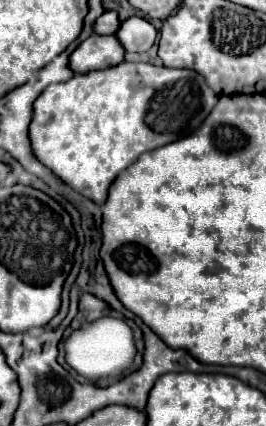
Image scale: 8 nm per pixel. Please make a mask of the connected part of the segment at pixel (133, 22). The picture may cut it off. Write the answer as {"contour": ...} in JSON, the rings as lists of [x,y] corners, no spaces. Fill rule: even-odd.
{"contour":[[[139,16],[127,18],[125,22],[121,22],[121,28],[117,30],[117,38],[123,44],[123,48],[127,52],[145,52],[153,46],[157,36],[157,30]]]}

